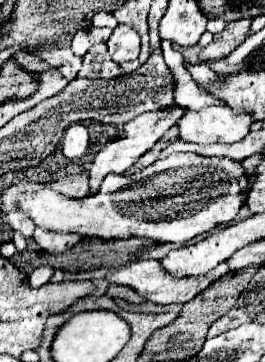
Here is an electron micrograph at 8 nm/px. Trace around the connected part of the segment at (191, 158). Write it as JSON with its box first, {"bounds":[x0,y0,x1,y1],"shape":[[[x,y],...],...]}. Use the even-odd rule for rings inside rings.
{"bounds":[18,152,246,244],"shape":[[[176,152],[172,156],[168,156],[168,160],[164,160],[170,166],[178,166],[178,168],[170,168],[158,174],[150,174],[150,176],[140,176],[140,180],[136,180],[134,176],[130,184],[124,186],[124,180],[120,176],[108,176],[100,190],[92,196],[84,196],[84,198],[66,198],[54,190],[38,190],[32,194],[20,194],[18,198],[18,210],[24,212],[30,220],[34,220],[34,224],[38,228],[44,230],[52,230],[52,232],[64,232],[64,234],[78,234],[78,236],[86,236],[86,238],[150,238],[154,242],[160,244],[186,244],[192,238],[196,238],[198,234],[204,234],[208,230],[212,230],[218,224],[226,224],[230,222],[238,208],[242,206],[242,202],[246,200],[246,172],[242,170],[242,166],[230,158],[206,158],[206,156],[198,156],[198,154],[182,154]]]}

